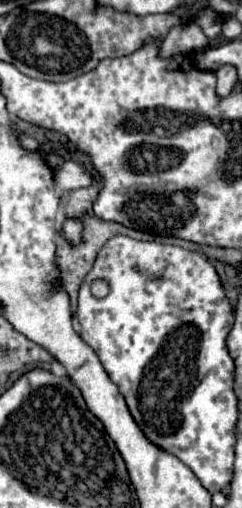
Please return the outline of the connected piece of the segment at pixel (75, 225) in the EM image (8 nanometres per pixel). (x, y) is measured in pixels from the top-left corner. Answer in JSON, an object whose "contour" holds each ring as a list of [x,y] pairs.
{"contour":[[[67,219],[63,225],[63,233],[71,243],[79,243],[81,239],[81,231],[83,231],[83,223],[79,219]]]}

